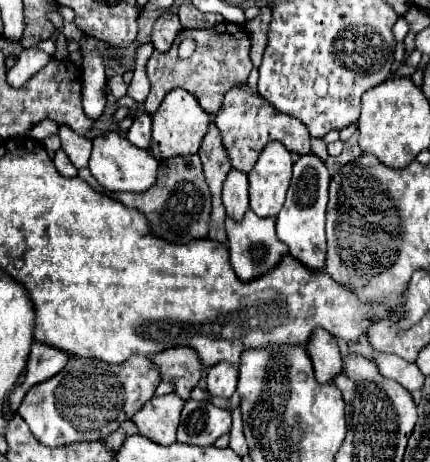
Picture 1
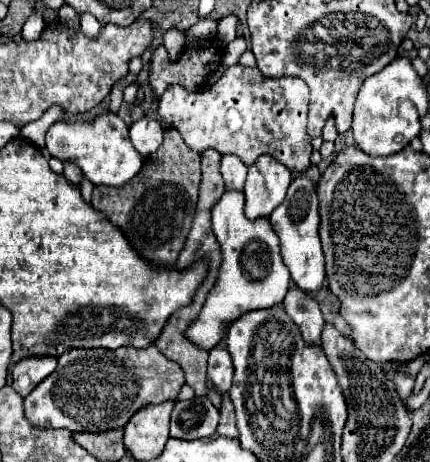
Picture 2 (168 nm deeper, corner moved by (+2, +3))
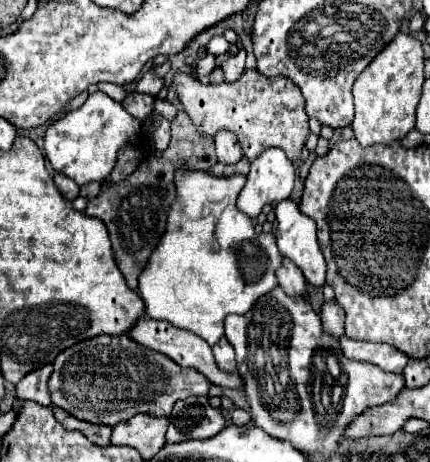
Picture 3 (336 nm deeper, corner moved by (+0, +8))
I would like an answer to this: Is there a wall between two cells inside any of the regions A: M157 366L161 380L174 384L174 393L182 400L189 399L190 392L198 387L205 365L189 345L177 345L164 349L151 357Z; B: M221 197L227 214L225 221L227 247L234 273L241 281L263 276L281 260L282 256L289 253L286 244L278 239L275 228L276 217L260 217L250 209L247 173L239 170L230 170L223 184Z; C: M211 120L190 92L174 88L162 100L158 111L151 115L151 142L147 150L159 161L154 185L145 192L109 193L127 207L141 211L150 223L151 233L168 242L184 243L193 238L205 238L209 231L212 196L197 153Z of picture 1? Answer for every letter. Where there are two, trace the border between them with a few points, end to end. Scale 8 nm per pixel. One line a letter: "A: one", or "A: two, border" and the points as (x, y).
A: one
B: two, border (249, 208), (241, 220), (236, 221), (226, 217)
C: two, border (196, 154), (175, 155), (159, 161)

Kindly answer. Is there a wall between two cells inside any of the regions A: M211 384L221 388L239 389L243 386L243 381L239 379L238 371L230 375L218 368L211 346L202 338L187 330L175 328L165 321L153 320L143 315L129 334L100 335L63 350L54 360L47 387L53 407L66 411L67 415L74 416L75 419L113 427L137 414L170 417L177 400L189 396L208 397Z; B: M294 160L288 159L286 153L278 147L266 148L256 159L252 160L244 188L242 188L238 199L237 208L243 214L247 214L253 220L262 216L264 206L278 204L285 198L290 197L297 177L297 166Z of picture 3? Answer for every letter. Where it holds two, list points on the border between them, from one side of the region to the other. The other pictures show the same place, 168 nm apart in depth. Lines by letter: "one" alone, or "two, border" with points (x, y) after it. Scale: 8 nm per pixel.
A: two, border (127, 335), (143, 345), (167, 355), (182, 366), (193, 367), (211, 383)
B: one

